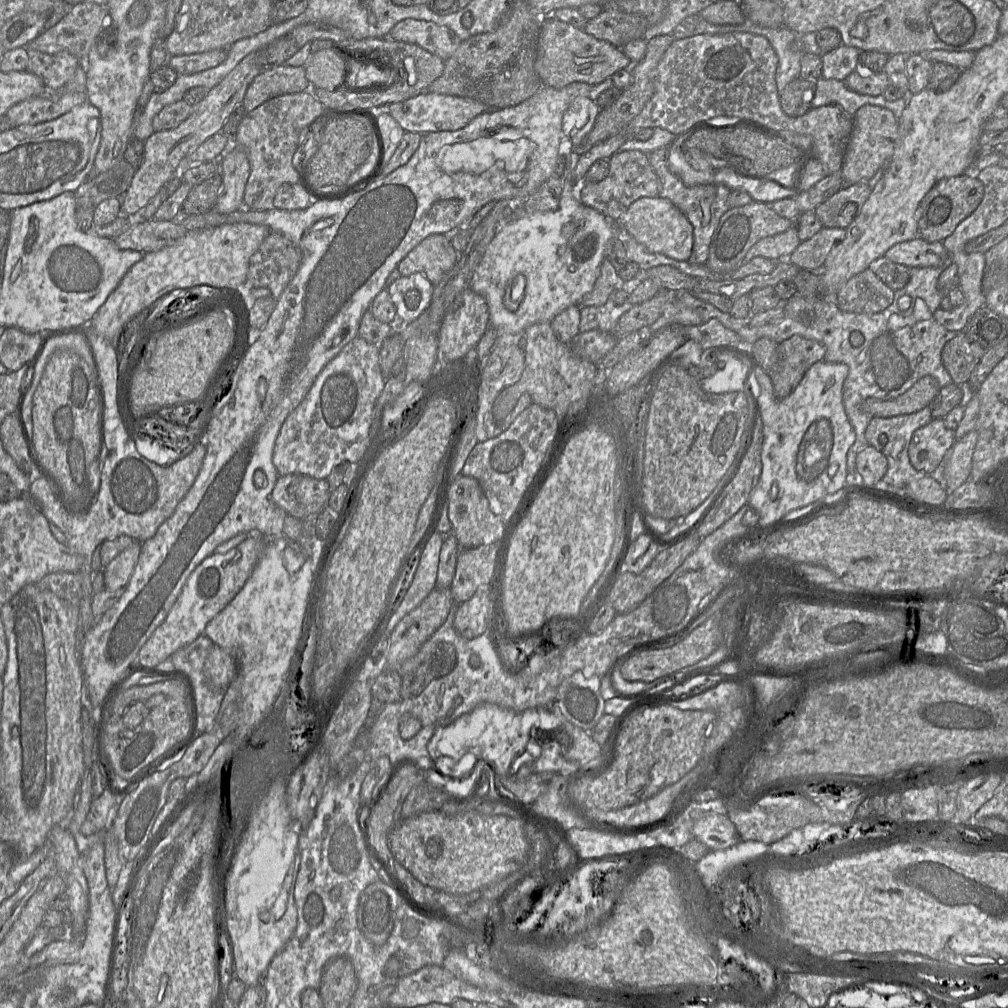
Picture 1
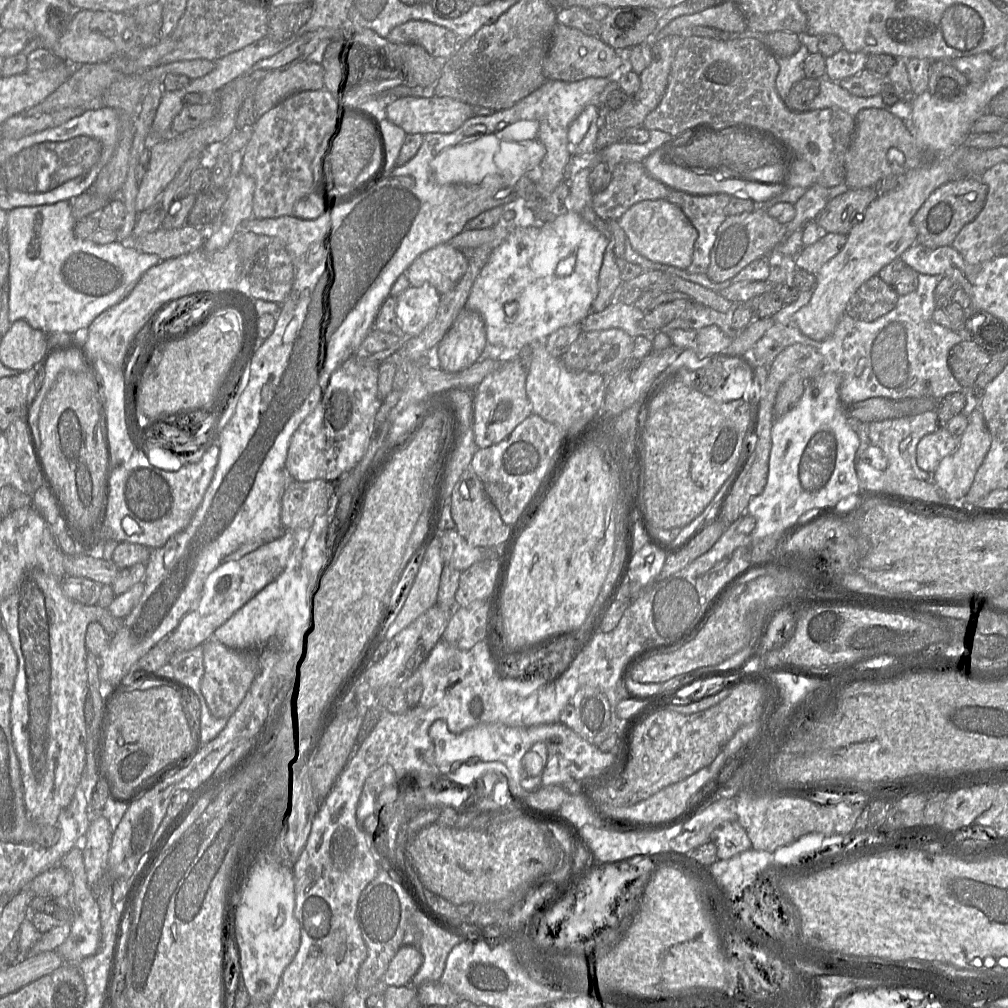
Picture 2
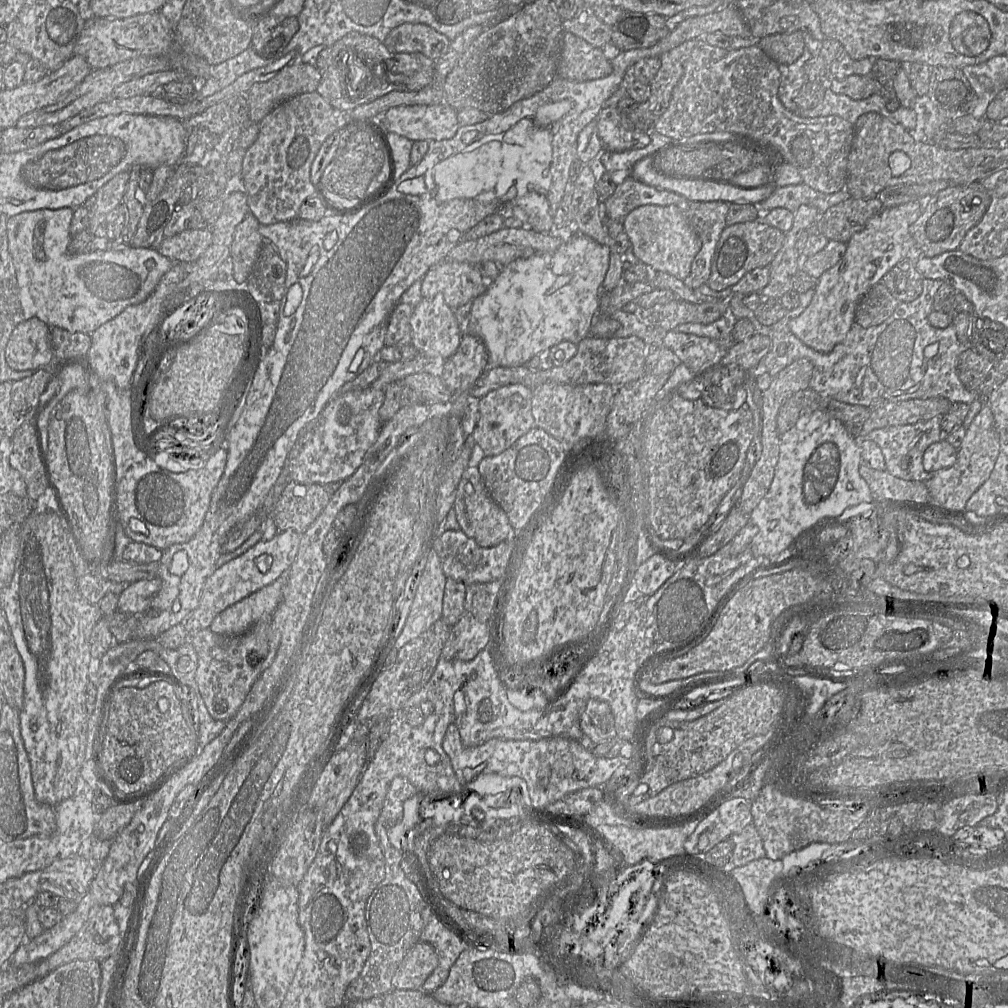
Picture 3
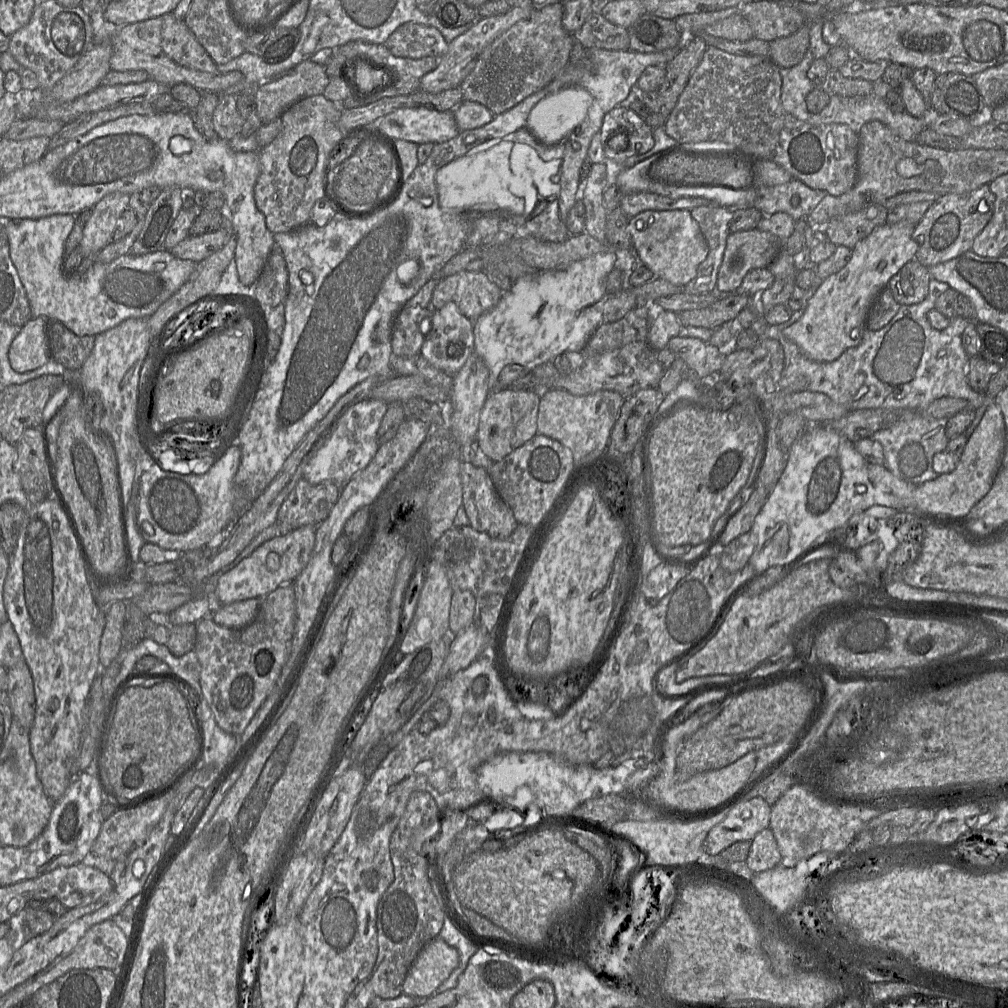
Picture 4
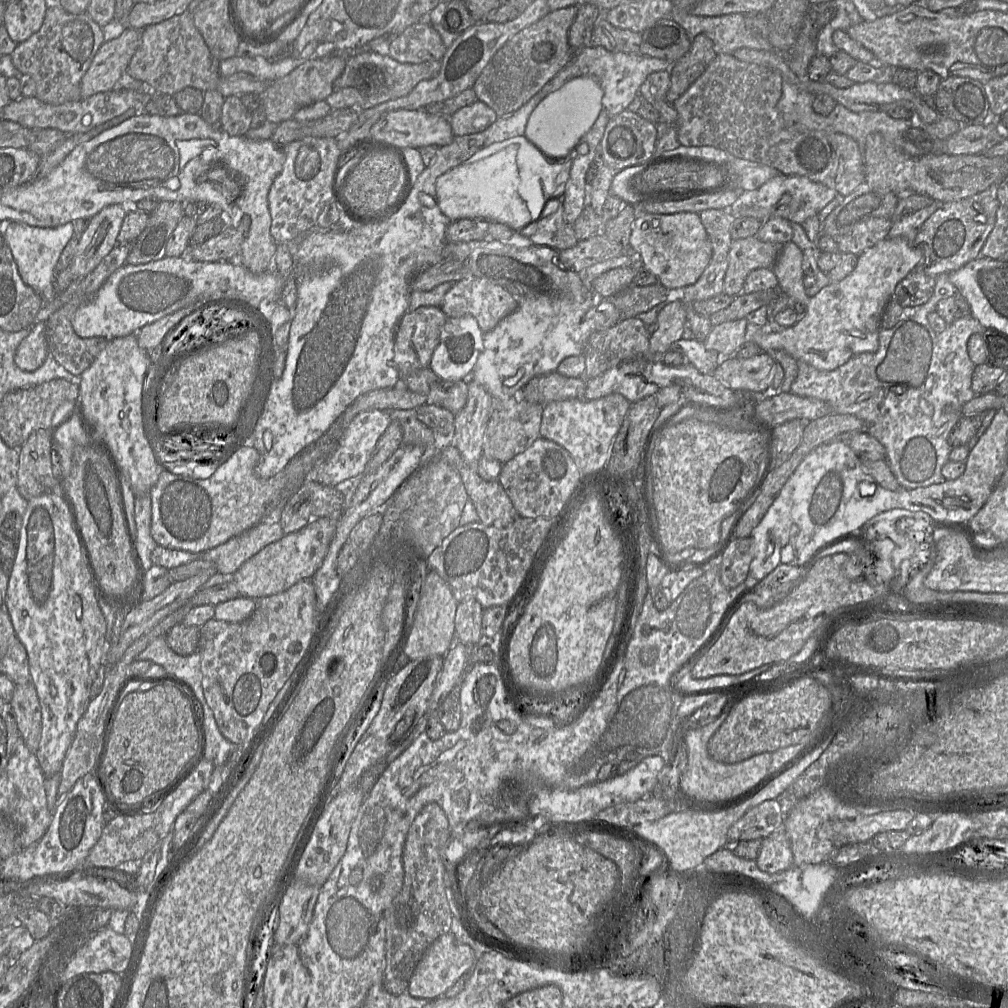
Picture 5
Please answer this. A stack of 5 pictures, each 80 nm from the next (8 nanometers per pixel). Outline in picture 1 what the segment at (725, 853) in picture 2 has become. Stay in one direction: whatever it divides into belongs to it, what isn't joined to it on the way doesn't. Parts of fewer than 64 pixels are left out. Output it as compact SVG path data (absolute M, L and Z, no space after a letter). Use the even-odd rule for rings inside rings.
M716 812L699 814L693 827L693 839L705 844L710 851L724 850L743 841L729 817Z

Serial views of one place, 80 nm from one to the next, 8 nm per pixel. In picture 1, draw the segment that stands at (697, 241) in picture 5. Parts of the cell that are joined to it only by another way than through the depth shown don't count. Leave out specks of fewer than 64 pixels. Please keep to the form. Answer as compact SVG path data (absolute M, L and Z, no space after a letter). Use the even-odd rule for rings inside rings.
M642 197L633 202L619 219L633 238L648 250L687 261L693 248L693 227L687 217L668 199Z

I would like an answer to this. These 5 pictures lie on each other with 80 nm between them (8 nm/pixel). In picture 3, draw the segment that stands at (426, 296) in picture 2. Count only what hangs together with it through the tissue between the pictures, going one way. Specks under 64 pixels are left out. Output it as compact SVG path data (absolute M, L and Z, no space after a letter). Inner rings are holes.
M442 293L432 299L423 298L414 307L410 325L411 344L428 359L445 361L456 352L464 334L455 310L448 306Z

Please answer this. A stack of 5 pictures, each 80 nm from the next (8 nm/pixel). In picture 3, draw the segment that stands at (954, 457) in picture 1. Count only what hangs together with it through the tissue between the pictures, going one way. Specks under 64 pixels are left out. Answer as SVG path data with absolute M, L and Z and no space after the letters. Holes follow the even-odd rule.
M984 404L966 431L962 444L957 450L955 464L934 472L933 477L924 482L930 495L930 501L925 503L952 513L968 513L965 511L966 503L989 478L999 450L999 434L996 430L993 413L989 404Z

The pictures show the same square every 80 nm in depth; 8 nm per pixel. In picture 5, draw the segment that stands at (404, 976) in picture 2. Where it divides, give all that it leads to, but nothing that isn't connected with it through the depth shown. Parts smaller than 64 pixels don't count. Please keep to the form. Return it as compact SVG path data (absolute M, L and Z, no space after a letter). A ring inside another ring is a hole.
M452 933L436 939L426 950L409 982L408 992L416 998L435 1000L455 984L460 978L467 978L476 962L472 948L459 942Z

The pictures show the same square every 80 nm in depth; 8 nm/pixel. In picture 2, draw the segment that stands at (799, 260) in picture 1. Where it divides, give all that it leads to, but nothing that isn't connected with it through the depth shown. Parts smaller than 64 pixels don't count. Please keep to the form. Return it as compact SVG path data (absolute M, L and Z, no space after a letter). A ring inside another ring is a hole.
M826 233L816 243L802 248L795 256L796 267L816 275L825 263L842 250L846 241L847 235Z

